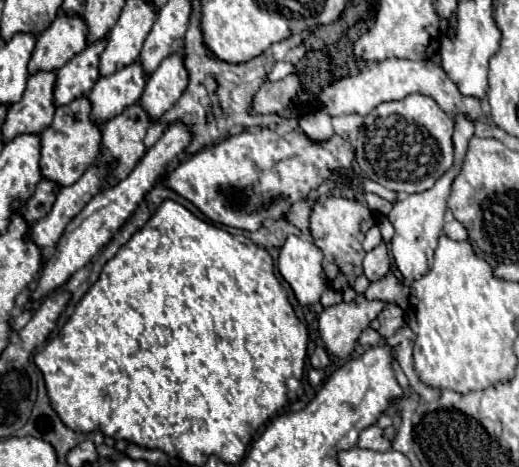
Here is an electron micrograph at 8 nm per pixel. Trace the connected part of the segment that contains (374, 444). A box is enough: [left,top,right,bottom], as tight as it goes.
[359,424,391,450]

